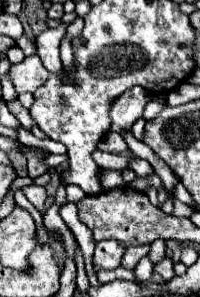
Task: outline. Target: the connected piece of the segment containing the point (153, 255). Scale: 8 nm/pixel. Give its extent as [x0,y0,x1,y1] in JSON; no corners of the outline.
[148,239,165,265]

